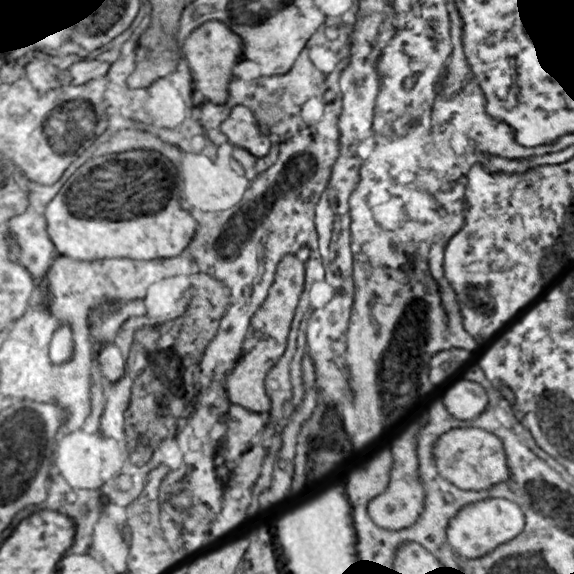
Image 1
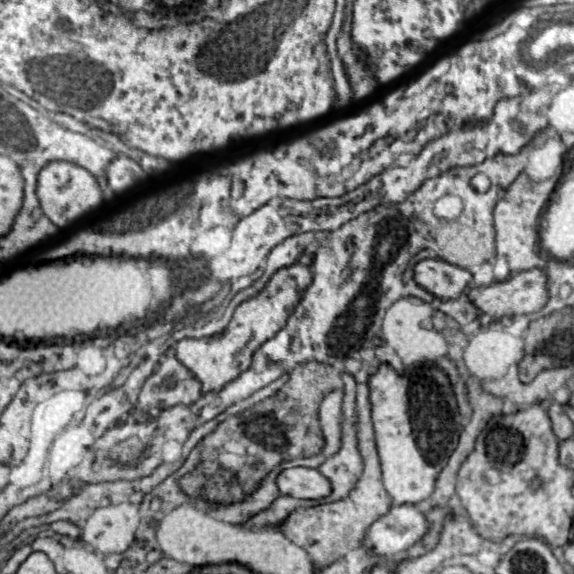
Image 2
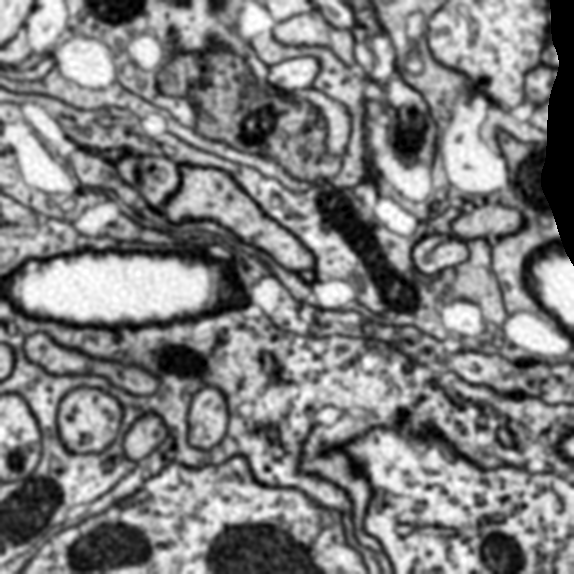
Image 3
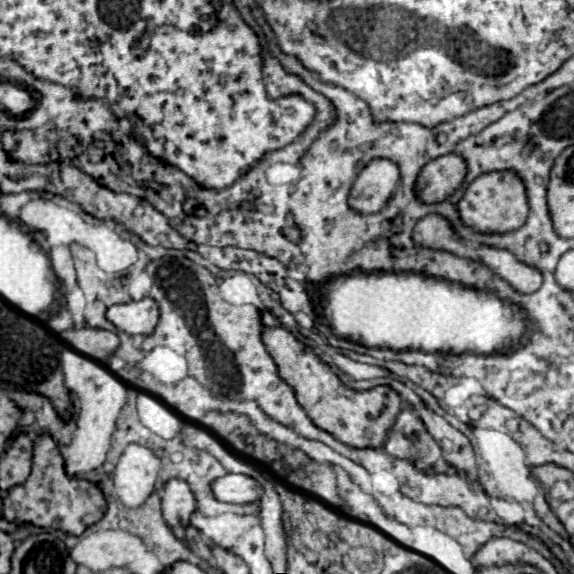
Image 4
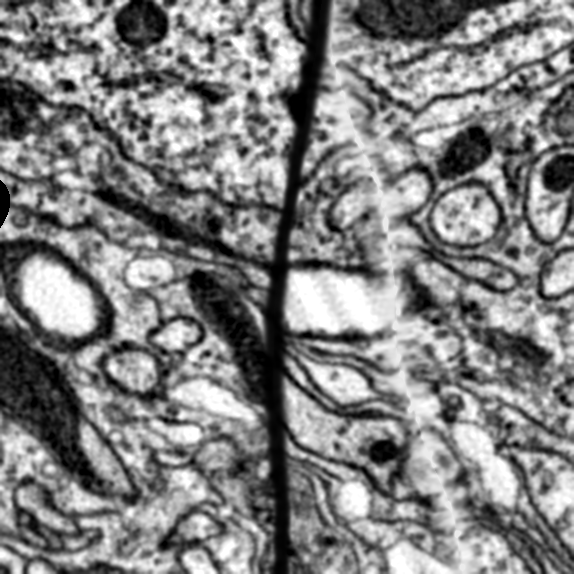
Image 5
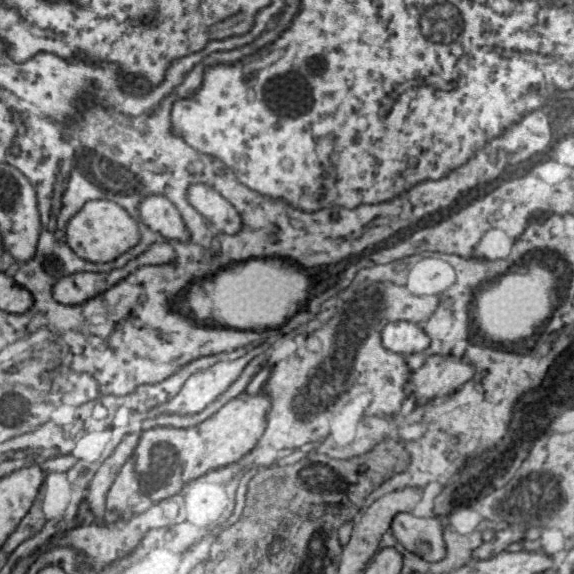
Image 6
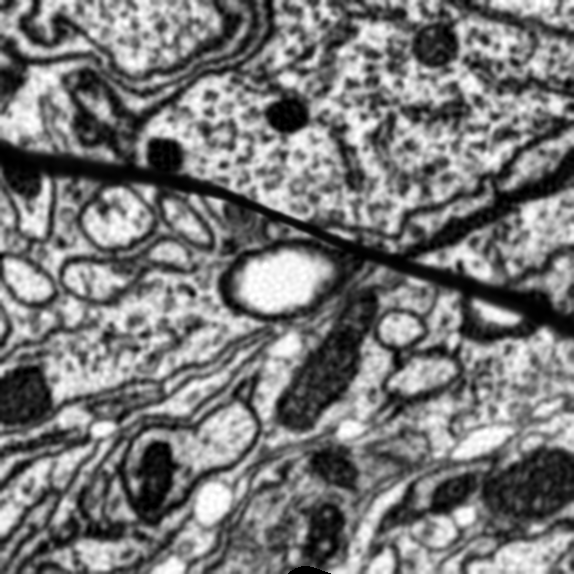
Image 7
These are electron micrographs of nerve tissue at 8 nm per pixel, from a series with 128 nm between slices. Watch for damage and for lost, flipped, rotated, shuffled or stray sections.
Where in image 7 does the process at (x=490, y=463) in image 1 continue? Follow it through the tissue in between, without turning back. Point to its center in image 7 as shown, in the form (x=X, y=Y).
(x=116, y=215)

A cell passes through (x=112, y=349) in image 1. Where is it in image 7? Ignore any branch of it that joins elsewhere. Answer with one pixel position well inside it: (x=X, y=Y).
(x=435, y=530)

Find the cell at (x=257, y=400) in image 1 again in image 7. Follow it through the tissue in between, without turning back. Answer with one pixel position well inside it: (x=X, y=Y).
(x=161, y=463)

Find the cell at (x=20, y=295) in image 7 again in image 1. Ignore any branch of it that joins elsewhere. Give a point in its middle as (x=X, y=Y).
(x=415, y=567)

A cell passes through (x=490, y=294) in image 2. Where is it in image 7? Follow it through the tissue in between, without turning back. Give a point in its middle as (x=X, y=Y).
(x=426, y=374)

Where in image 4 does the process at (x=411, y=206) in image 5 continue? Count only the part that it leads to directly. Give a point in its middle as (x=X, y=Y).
(x=442, y=177)

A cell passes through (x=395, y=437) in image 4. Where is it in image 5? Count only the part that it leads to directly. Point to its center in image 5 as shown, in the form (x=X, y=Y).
(x=417, y=481)

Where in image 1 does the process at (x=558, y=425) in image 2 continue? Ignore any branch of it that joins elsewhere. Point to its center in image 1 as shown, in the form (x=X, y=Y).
(x=80, y=73)

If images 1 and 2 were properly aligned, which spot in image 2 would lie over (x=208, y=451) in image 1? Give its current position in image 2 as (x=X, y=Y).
(x=163, y=406)

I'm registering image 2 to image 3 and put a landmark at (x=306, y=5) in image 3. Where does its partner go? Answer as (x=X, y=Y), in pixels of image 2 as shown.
(x=346, y=557)

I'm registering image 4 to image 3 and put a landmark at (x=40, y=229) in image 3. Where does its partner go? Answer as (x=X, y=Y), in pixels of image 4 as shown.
(x=517, y=391)

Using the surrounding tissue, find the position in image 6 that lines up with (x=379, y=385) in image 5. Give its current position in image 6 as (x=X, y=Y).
(x=171, y=381)

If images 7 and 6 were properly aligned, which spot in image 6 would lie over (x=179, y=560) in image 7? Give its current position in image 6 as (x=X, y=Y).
(x=176, y=570)

